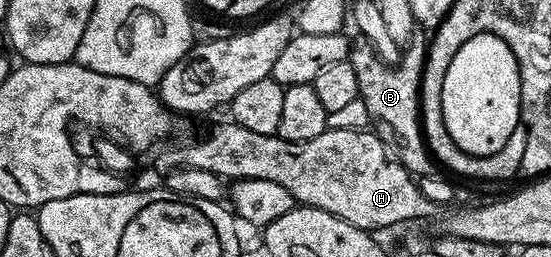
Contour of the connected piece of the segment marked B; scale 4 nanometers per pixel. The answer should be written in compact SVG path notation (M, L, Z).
M416 28L402 51L403 58L399 65L387 66L376 55L367 39L360 36L351 43L350 61L354 64L354 72L358 72L359 97L366 104L374 132L412 175L431 175L434 159L425 142L424 131L421 129L421 111L418 109L421 105L421 83L426 65L425 31Z

